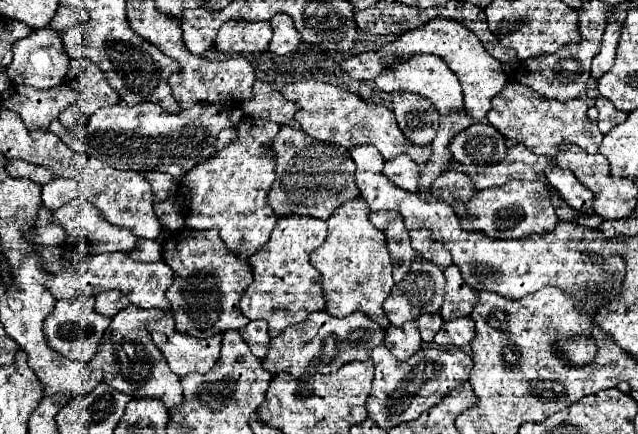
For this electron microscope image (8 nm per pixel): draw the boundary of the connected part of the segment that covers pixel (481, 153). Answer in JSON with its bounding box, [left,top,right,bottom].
[449,125,507,165]

